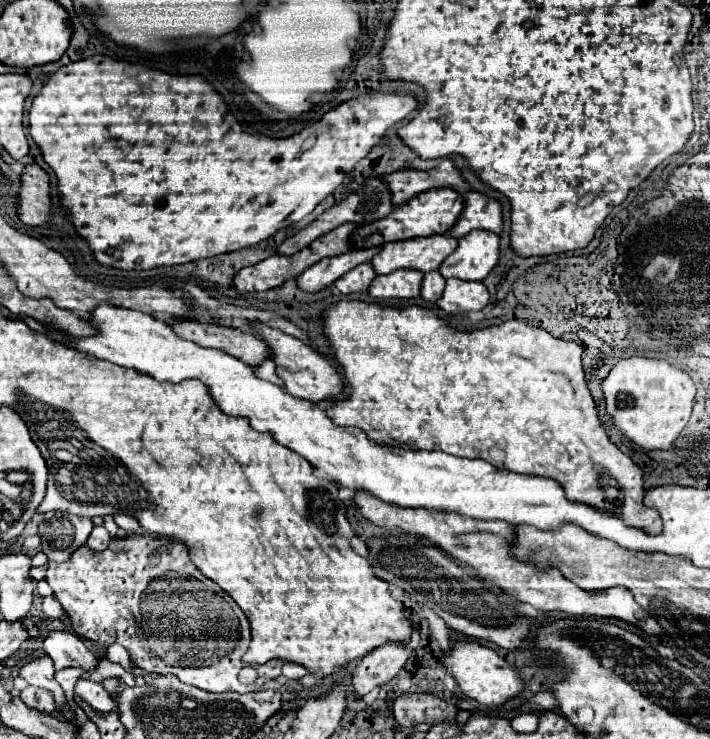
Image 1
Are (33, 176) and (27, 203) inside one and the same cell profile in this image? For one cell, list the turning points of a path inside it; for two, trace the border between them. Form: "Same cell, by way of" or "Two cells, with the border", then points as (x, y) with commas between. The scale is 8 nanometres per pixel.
Same cell, by way of (27, 188)

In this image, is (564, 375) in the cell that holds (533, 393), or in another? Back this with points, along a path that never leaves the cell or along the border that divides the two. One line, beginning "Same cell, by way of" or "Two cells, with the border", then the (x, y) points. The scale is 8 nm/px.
Same cell, by way of (547, 385)

